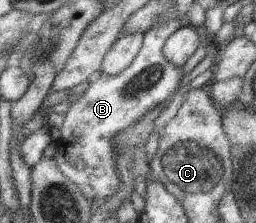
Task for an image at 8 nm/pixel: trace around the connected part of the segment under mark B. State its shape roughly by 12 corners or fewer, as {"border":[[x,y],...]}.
{"border":[[177,17],[71,103],[51,158],[90,202],[119,184],[113,136],[169,98]]}

